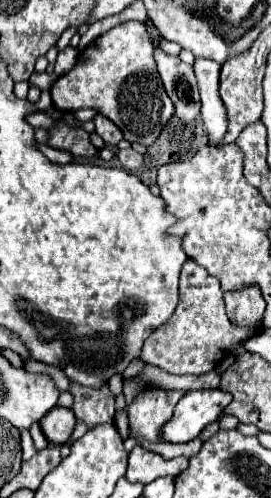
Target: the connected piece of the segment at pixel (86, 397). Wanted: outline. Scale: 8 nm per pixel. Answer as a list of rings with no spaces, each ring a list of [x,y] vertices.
[[[70,383],[70,393],[74,397],[72,411],[76,415],[76,421],[82,421],[88,429],[100,423],[112,423],[116,407],[114,407],[114,395],[110,393],[108,385],[92,389],[80,383]]]

